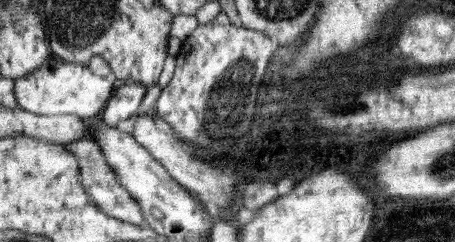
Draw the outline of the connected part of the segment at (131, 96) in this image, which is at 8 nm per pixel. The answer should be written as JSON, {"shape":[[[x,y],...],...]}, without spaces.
{"shape":[[[141,82],[121,83],[117,93],[113,94],[113,99],[105,106],[101,117],[103,122],[109,126],[117,126],[122,119],[129,119],[131,115],[135,115],[147,90],[147,86],[143,86]]]}

